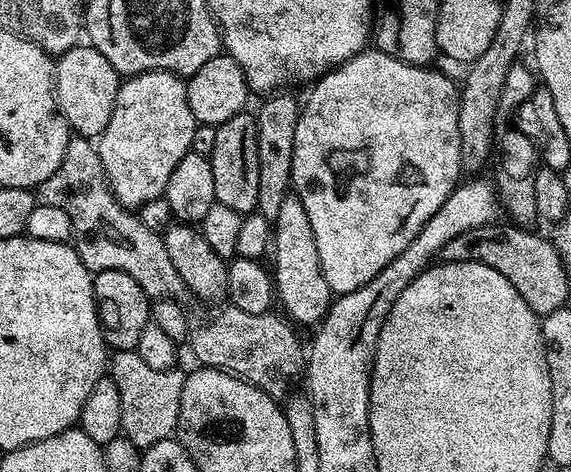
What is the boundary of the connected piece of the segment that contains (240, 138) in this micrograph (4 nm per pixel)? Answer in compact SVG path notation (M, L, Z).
M248 111L231 116L226 123L216 127L214 149L208 156L214 180L215 200L243 215L251 214L258 199L258 151L257 125L255 116Z

